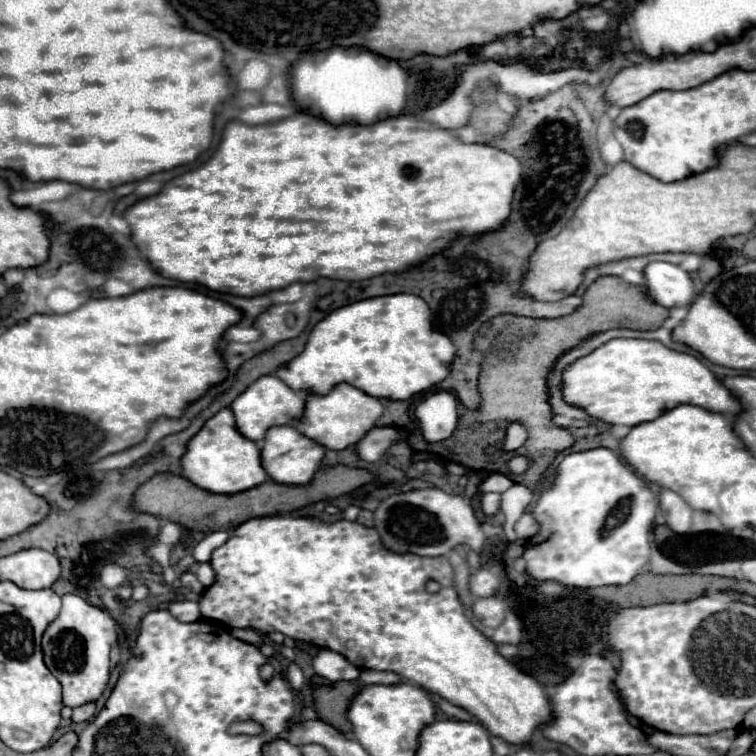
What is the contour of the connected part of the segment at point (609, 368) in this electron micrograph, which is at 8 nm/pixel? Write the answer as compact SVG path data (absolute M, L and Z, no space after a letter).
M618 338L602 344L594 354L588 354L586 358L574 362L564 374L564 400L568 404L584 408L590 416L604 420L608 424L626 424L626 426L638 426L642 422L650 422L664 414L664 410L672 410L680 404L692 404L702 406L704 410L718 412L718 414L730 414L736 416L742 412L740 400L728 390L716 374L712 374L696 356L672 350L656 340L632 340L632 338Z

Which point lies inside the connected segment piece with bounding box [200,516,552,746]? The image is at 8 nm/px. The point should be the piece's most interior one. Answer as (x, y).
(335, 585)

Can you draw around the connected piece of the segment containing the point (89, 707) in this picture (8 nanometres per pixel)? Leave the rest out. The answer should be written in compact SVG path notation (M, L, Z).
M86 704L86 706L78 706L74 708L74 714L72 714L72 722L88 722L92 720L96 714L96 704Z

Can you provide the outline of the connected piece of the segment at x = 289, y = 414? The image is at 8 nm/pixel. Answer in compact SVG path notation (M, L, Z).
M262 376L258 378L254 384L250 384L246 388L244 394L240 394L234 402L232 402L232 412L236 416L236 426L238 430L250 438L250 440L264 440L266 432L274 426L290 426L296 420L302 418L304 414L304 396L300 392L290 390L280 378L276 376Z

